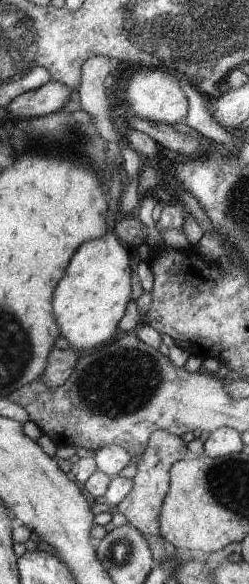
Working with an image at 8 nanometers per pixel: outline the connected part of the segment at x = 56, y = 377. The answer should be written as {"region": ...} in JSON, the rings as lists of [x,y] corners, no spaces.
{"region":[[[71,346],[67,350],[53,348],[53,352],[49,356],[49,366],[39,380],[45,382],[49,388],[59,388],[71,378],[71,372],[79,364],[79,360],[81,360],[79,352],[75,352]]]}

